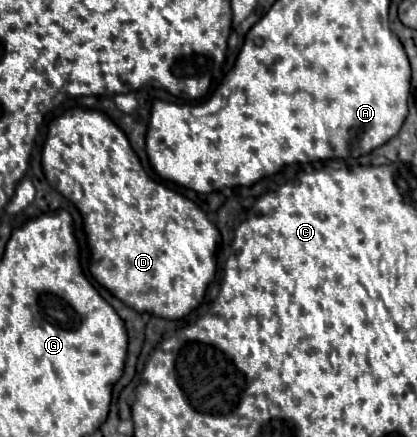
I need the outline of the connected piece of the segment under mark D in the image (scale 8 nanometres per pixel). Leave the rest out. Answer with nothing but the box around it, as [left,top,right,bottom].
[42,108,220,320]

